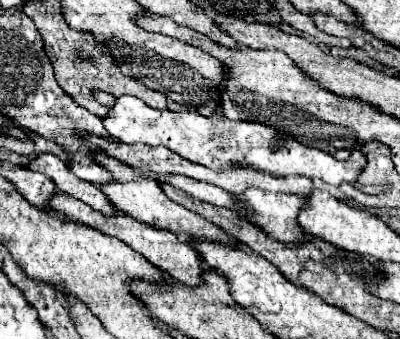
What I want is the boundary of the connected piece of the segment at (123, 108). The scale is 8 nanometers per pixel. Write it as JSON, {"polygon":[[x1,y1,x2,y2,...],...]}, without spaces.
{"polygon":[[120,96,110,110,110,116,102,122,108,134,120,142,166,146,184,158,192,158,192,162,212,166,214,170,232,168,240,162,246,166,254,166,256,170,268,170,276,176,298,174,308,178,320,178,332,186,340,186,342,182,352,184,364,170,364,154,360,154,360,150,352,150,348,160,338,162,328,152,304,146,294,138,288,138,286,134,280,134,256,122,234,122,222,118,222,114,202,116,198,112,154,110,134,96]]}

